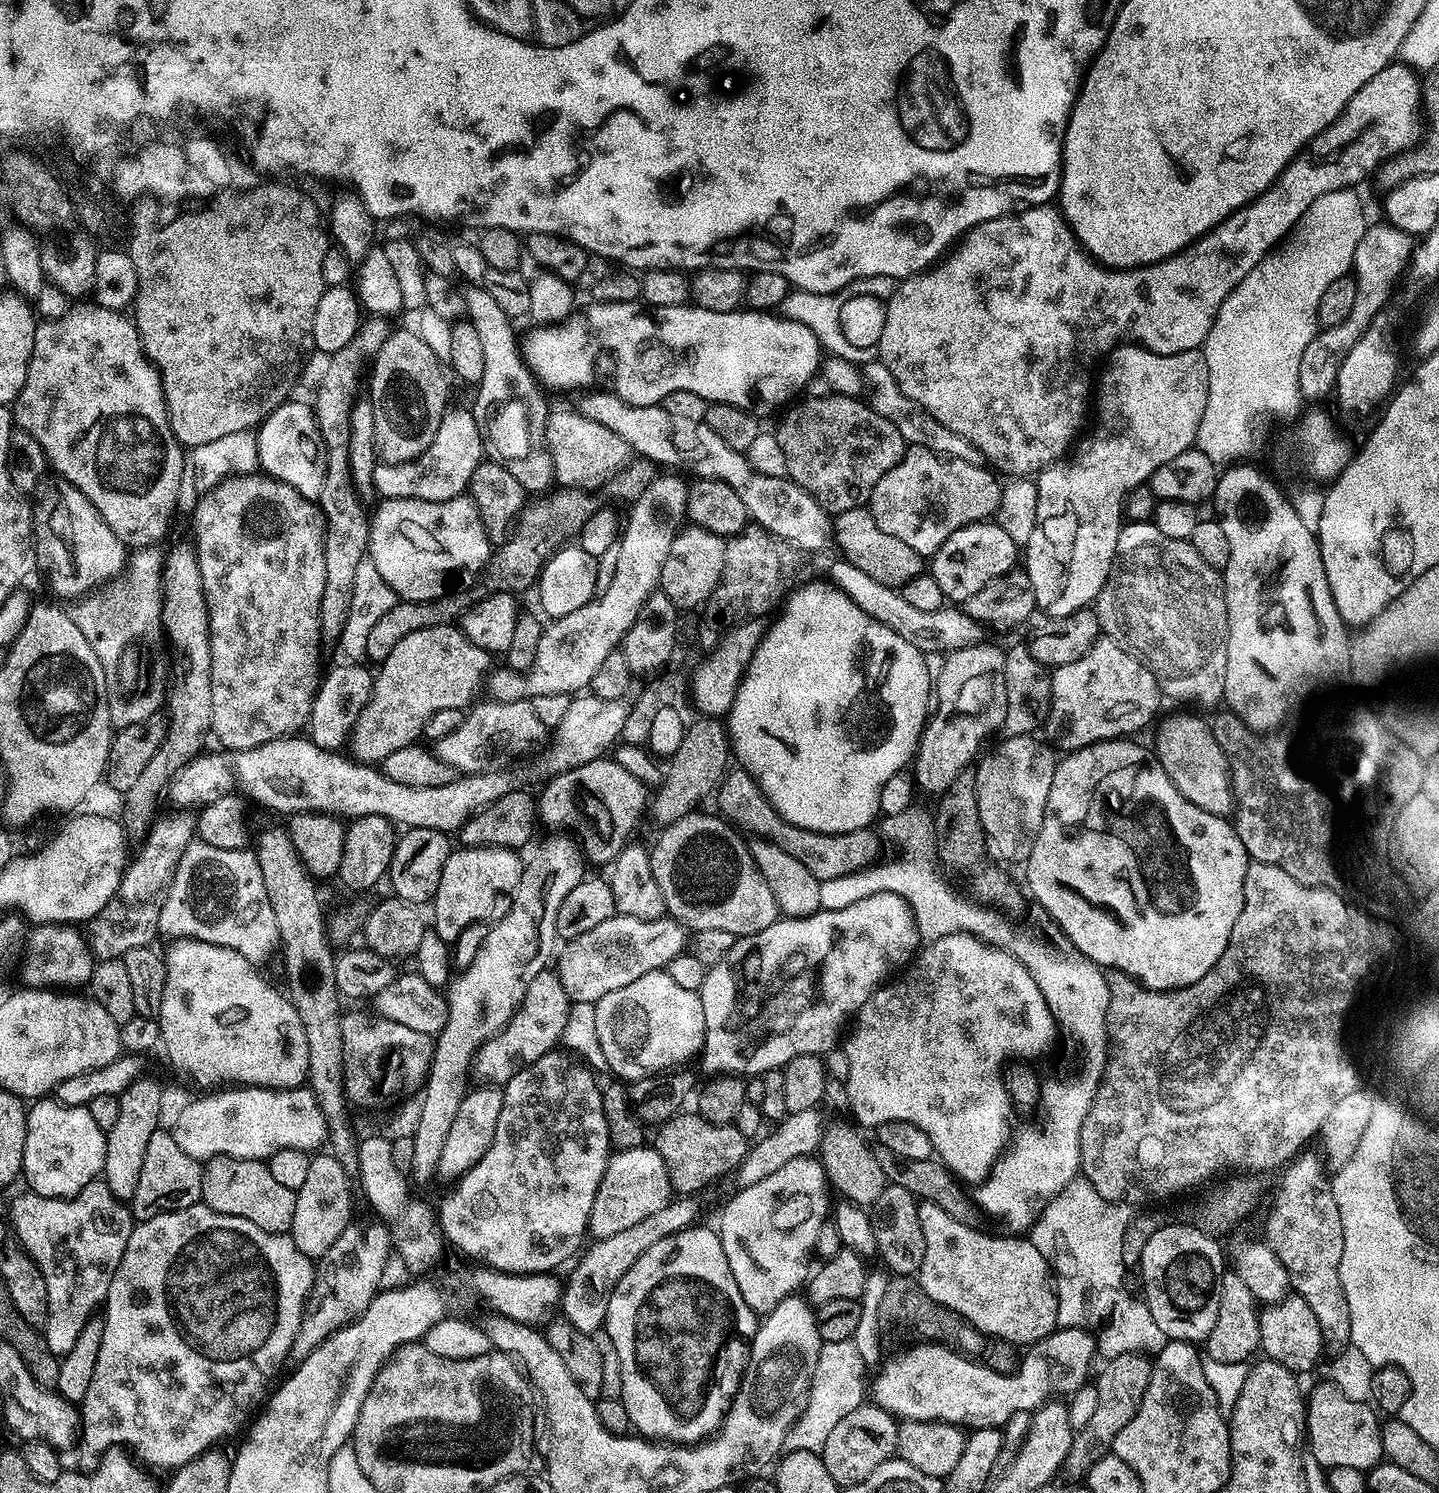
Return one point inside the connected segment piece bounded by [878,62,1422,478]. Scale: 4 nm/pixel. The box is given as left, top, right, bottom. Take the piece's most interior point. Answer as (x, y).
(997, 340)

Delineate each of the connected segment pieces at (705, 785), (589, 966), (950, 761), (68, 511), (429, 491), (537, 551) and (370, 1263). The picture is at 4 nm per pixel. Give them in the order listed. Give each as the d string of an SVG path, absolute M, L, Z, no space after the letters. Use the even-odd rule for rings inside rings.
M696 718L684 730L682 744L674 756L672 765L666 768L662 783L655 789L650 800L650 813L660 826L678 822L678 818L686 818L697 811L708 795L717 791L718 785L726 775L730 764L730 741L725 725L716 718Z
M619 914L606 918L594 930L567 941L558 956L559 980L569 1001L595 1004L606 994L630 986L642 974L667 969L670 961L686 948L686 929L671 918L639 920ZM561 955L561 956L560 956Z
M939 665L934 676L934 691L940 699L940 705L937 712L930 716L914 757L914 778L921 789L933 788L936 794L946 792L958 769L969 767L968 756L977 755L976 747L979 746L980 739L991 730L992 724L999 725L1004 721L1005 686L1003 681L994 681L978 676L972 683L973 686L968 686L961 680L961 675L949 673L948 668Z
M55 474L45 475L37 482L30 503L36 568L44 571L49 586L58 595L83 597L121 573L120 567L126 564L126 545L69 480Z
M449 407L438 422L438 434L434 442L416 460L405 464L377 463L373 472L373 485L384 498L418 498L426 502L446 502L456 496L465 495L469 489L471 475L485 459L482 439L479 438L475 418L467 407Z
M602 485L594 493L582 488L563 487L553 490L556 491L552 494L540 494L525 501L517 516L513 532L493 549L484 569L469 583L470 586L456 591L450 590L434 600L399 601L388 610L370 630L365 652L367 659L372 659L373 662L385 660L397 642L412 630L451 623L452 614L463 615L478 601L485 600L490 593L521 594L520 592L529 587L531 589L538 580L549 554L566 541L577 537L584 524L605 505L605 502L617 501L616 492L610 490L610 485L608 488Z
M350 1226L342 1230L334 1246L330 1246L330 1250L326 1250L326 1254L319 1257L315 1265L312 1288L308 1292L308 1299L304 1302L304 1316L300 1320L300 1329L292 1343L291 1355L293 1357L309 1356L324 1340L330 1339L340 1328L345 1328L353 1320L357 1320L368 1309L377 1292L381 1291L382 1266L386 1266L386 1258L393 1251L392 1236L383 1226L368 1228L365 1232L356 1227Z

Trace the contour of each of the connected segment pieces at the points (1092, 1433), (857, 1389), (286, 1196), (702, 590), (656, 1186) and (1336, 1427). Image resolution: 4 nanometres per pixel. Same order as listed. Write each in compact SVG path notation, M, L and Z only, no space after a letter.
M1128 1353L1111 1357L1109 1364L1100 1372L1100 1377L1094 1380L1098 1392L1098 1406L1091 1415L1090 1422L1082 1426L1072 1437L1072 1445L1068 1456L1064 1459L1063 1475L1087 1477L1088 1471L1100 1458L1109 1455L1114 1438L1134 1418L1141 1398L1146 1394L1146 1386L1150 1382L1152 1360L1140 1354Z
M855 1339L846 1342L823 1343L819 1350L818 1363L814 1366L811 1379L810 1394L802 1414L788 1431L784 1440L784 1448L788 1450L802 1449L813 1451L822 1448L831 1431L846 1418L850 1411L863 1403L866 1388L862 1386L862 1378L866 1369L862 1356L858 1351Z
M214 1156L204 1164L202 1200L208 1207L230 1214L234 1218L246 1218L267 1232L291 1233L294 1222L295 1192L286 1190L271 1176L263 1160L247 1160L233 1156Z
M695 526L681 527L660 571L659 591L664 592L672 600L677 610L696 607L699 609L704 606L711 592L720 584L725 565L726 548L727 539L718 534L710 534L710 530Z
M645 1146L626 1150L613 1151L608 1158L608 1165L602 1174L598 1194L588 1218L588 1232L596 1240L610 1238L630 1226L637 1225L650 1214L657 1213L673 1199L672 1183L666 1174L666 1162L657 1154L655 1147Z
M1331 1383L1320 1384L1306 1400L1306 1444L1314 1454L1317 1465L1327 1470L1334 1466L1354 1466L1371 1470L1381 1463L1384 1456L1381 1440L1381 1421L1376 1421L1377 1413L1367 1403L1348 1401L1342 1393L1334 1390Z

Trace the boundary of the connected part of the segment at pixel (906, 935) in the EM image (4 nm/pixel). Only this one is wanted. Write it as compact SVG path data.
M892 892L870 894L869 897L862 898L861 901L846 906L845 909L834 910L833 912L821 910L815 912L812 916L777 918L773 924L766 926L766 930L758 930L758 934L739 937L734 942L734 946L730 946L730 950L726 950L726 958L722 958L718 963L709 967L706 982L702 982L699 990L700 1001L706 1014L706 1034L704 1035L702 1049L702 1061L704 1060L705 1070L712 1072L708 1074L731 1074L741 1078L762 1076L766 1071L783 1069L784 1065L802 1054L820 1056L821 1054L829 1053L837 1047L838 1041L845 1031L844 1019L847 1016L848 1019L855 1017L863 1004L891 977L888 975L895 968L901 967L900 969L903 969L917 955L921 944L922 939L916 927L916 919L912 915L911 906L903 897Z

